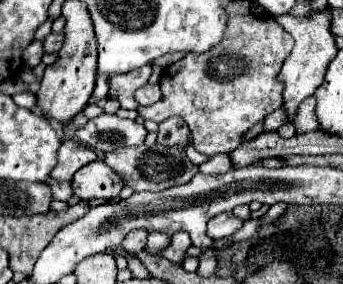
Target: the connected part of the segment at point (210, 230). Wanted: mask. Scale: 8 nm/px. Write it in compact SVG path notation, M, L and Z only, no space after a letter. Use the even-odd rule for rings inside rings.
M221 213L217 217L213 217L207 225L207 235L211 239L221 239L221 237L229 237L231 233L235 233L237 229L241 229L243 219L235 217L233 213Z

